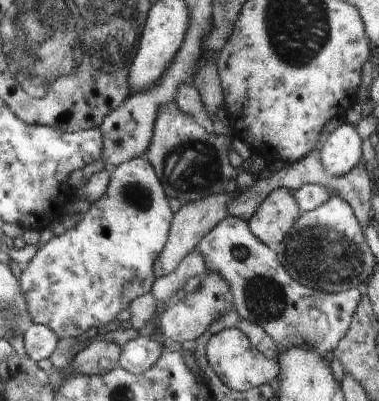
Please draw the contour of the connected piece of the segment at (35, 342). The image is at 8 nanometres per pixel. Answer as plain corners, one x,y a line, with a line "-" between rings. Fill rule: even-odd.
33,323
24,336
27,355
37,363
51,358
60,345
58,334
51,326
44,324

